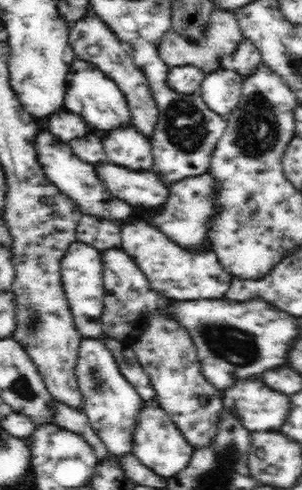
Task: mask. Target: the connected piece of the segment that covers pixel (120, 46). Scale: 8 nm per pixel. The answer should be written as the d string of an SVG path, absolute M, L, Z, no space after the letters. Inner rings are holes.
M85 16L82 20L74 22L69 27L69 41L77 60L88 61L96 65L97 69L100 69L119 86L119 89L126 97L128 108L131 112L130 116L133 119L132 125L136 127L136 130L139 129L140 133L143 131L147 135L148 140L151 141L157 122L159 121L159 110L156 107L156 101L148 85L147 78L140 67L134 64L134 59L127 46L117 40L117 36L107 28L107 24L97 16L93 18ZM91 45L99 47L99 55L87 54L87 49Z

